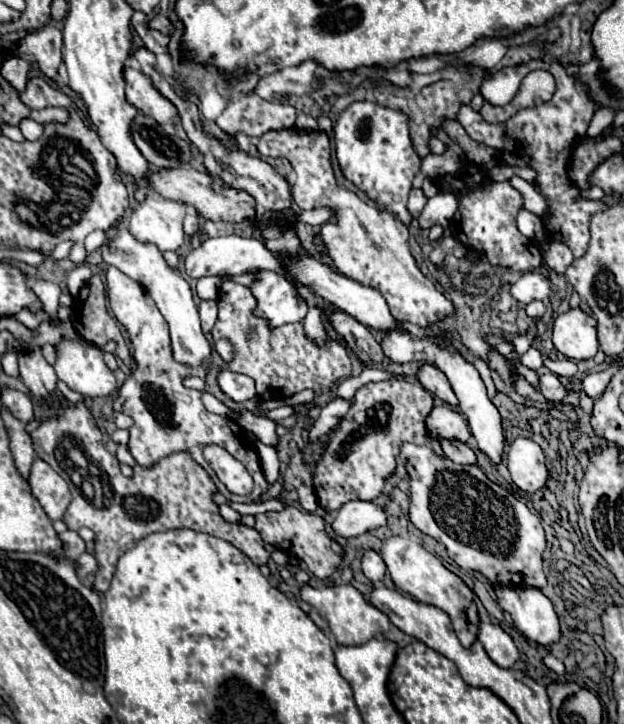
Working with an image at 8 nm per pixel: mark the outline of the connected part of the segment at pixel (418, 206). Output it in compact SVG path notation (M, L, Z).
M412 189L412 191L410 191L410 197L408 197L408 211L410 211L410 215L412 215L414 219L420 217L424 205L426 205L426 197L424 197L422 189Z

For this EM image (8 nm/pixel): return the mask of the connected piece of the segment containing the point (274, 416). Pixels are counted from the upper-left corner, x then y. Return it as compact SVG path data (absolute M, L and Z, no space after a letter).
M281 406L279 408L270 410L270 411L266 411L265 412L265 416L268 417L269 419L273 420L274 422L278 422L282 419L285 419L291 415L294 414L294 408L291 406Z

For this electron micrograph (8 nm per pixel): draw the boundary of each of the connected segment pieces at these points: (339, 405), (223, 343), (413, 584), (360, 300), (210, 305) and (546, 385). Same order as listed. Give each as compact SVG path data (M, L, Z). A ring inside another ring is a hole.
M334 399L334 401L330 401L330 403L322 409L320 417L316 419L316 423L312 425L312 429L310 429L310 433L308 433L308 439L314 443L314 441L326 437L326 435L340 423L340 419L348 413L350 405L352 405L352 403L350 403L350 401L344 401L344 399Z
M228 339L216 341L216 343L214 343L214 349L218 351L218 355L220 355L226 363L230 363L230 359L234 357L234 345L232 345Z
M402 537L386 539L382 543L382 547L378 549L378 553L382 555L382 559L390 571L390 577L400 591L412 595L420 603L434 605L434 607L446 611L446 615L450 615L454 633L460 639L462 647L470 647L476 641L480 617L478 617L478 609L474 603L474 593L472 593L472 589L468 589L468 585L460 577L450 573L440 563L438 557L428 553L420 543L416 543L412 539L402 539Z
M306 251L306 259L298 259L298 263L294 263L294 279L298 279L298 283L306 283L306 287L310 287L318 297L340 307L342 311L346 311L348 315L352 315L354 319L358 319L366 327L374 327L374 329L380 329L384 333L398 327L396 319L388 311L386 299L378 291L340 275L338 271L334 271L334 267L324 263L318 253Z
M200 301L198 313L200 313L200 321L202 321L202 331L204 331L204 335L208 335L216 321L216 313L218 313L216 301Z
M554 373L538 375L538 389L548 401L562 401L562 397L566 395L566 389L560 385L560 381Z

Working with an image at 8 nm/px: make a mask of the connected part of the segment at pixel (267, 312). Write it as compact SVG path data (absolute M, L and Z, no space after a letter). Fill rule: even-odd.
M260 271L260 281L250 289L258 301L256 313L270 321L270 327L280 327L286 323L302 321L308 313L306 303L294 295L290 281L272 271Z

